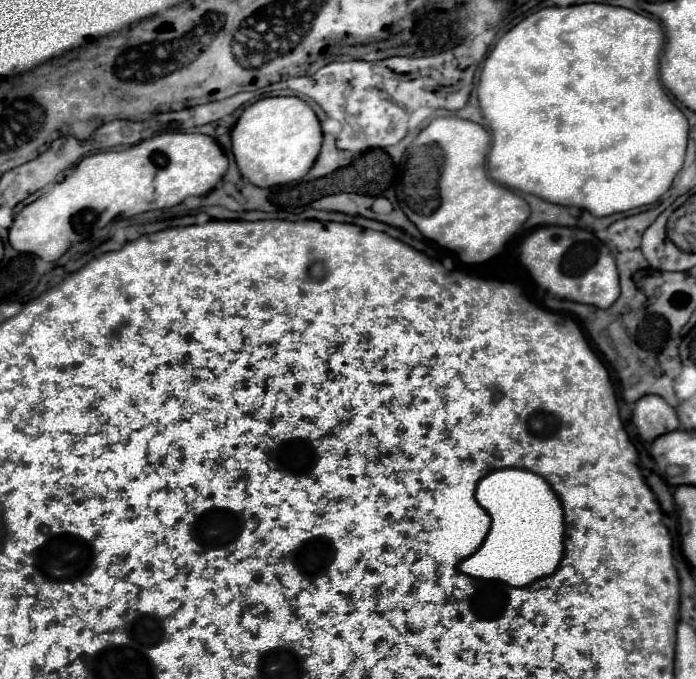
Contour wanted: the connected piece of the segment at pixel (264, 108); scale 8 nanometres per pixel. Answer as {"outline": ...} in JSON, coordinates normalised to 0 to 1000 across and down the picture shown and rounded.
{"outline":[[[424,141],[378,144],[349,162],[332,194],[338,239],[361,271],[386,277],[435,262],[458,230],[464,194],[455,168]]]}

